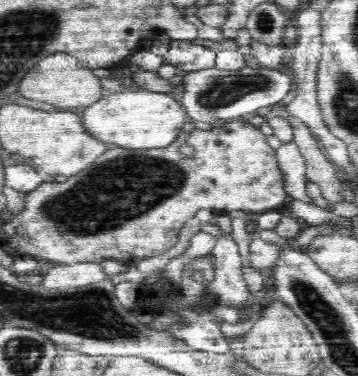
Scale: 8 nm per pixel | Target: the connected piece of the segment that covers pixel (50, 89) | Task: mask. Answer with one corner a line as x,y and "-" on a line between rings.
55,51
37,61
33,68
24,74
18,92
25,98
46,102
56,108
85,108
108,94
99,80
99,77
93,75
92,69
83,67
73,55
65,51

